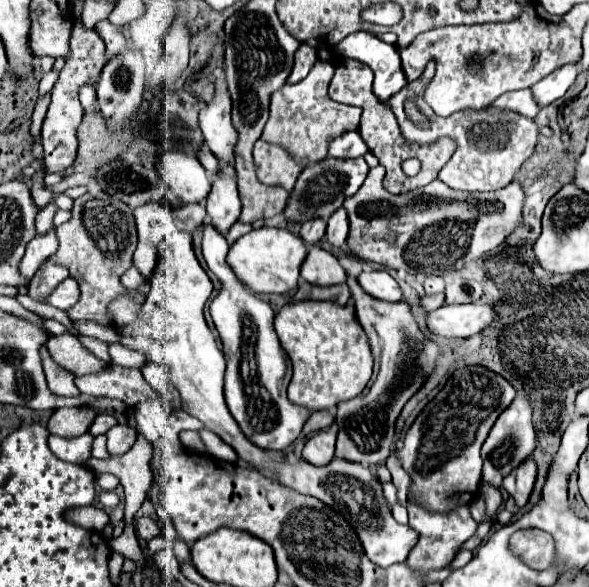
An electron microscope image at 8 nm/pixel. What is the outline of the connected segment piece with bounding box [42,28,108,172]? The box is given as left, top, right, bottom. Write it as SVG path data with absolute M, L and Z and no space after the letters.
M74 28L70 40L72 40L72 58L70 62L66 62L56 84L52 86L50 106L44 118L44 126L42 126L42 148L44 148L44 170L46 172L62 172L74 162L76 146L78 146L76 128L80 126L82 114L84 114L80 100L78 100L78 90L84 84L96 84L104 64L108 62L104 56L104 42L102 38L98 38L94 30Z

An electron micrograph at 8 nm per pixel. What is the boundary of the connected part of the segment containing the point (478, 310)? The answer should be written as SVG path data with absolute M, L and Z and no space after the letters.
M470 302L428 312L428 326L432 332L446 338L470 338L488 328L496 318L498 310L494 304Z

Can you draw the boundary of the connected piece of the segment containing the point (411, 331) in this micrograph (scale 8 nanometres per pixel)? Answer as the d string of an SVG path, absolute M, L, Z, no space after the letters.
M348 276L346 284L350 286L354 298L358 322L366 330L370 346L374 348L376 370L372 382L362 390L362 394L338 404L336 424L340 426L340 432L336 442L336 456L360 462L364 466L376 466L390 456L396 420L404 404L424 386L428 376L434 372L438 358L442 356L442 348L424 336L406 300L384 302L372 298L362 290L354 276Z

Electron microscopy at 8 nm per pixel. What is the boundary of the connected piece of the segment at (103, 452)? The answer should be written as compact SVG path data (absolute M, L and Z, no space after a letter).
M96 436L94 438L94 446L92 446L92 456L94 458L110 458L108 450L106 450L106 436Z

